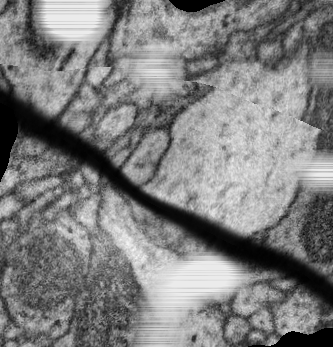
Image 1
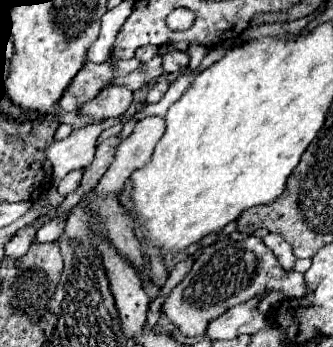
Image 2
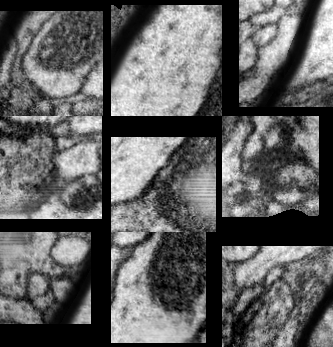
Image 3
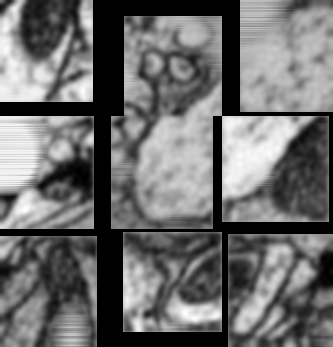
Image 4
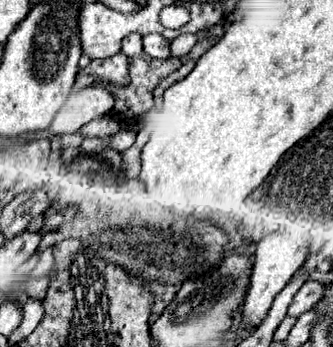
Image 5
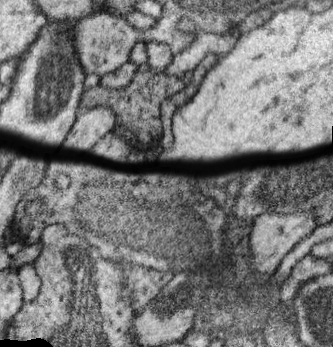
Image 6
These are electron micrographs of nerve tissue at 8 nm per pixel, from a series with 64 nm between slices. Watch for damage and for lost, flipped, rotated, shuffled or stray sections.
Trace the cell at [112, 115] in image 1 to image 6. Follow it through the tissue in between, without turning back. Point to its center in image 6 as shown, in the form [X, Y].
[89, 128]

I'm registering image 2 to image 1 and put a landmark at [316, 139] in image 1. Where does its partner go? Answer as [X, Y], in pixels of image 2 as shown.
[319, 110]

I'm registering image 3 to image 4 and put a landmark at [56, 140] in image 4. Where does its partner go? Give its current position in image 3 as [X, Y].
[75, 150]

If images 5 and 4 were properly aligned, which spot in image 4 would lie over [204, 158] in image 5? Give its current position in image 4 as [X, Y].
[202, 157]

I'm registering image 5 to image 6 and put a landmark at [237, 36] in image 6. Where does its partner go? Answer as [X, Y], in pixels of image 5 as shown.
[230, 21]

